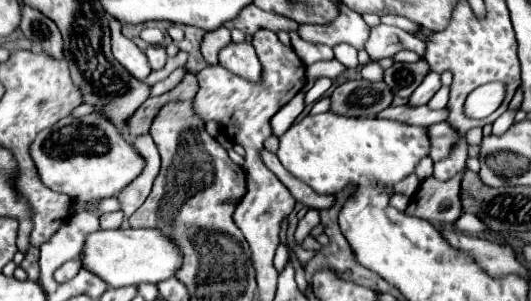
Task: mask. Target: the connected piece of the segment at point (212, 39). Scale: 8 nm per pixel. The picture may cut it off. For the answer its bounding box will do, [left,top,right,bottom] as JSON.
[200,27,230,65]

